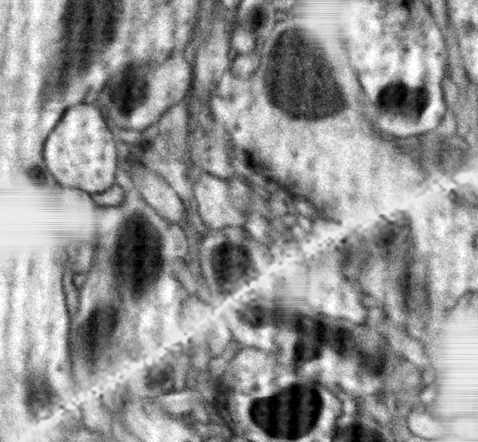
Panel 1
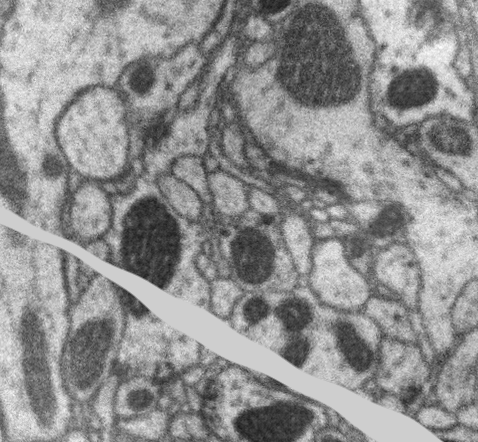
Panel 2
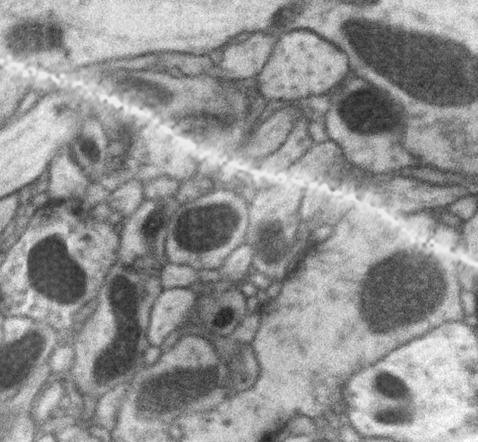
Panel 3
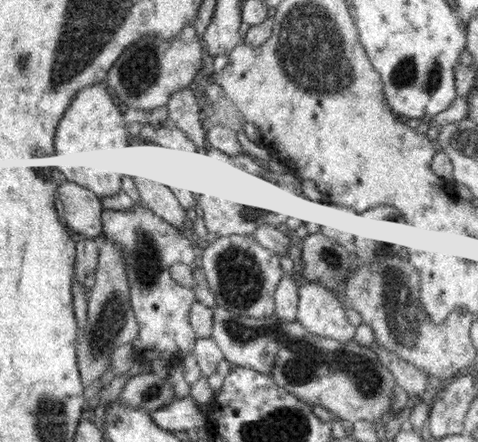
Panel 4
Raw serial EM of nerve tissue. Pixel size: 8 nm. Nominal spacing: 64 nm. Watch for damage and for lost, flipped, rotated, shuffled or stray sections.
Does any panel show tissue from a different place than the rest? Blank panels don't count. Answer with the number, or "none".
none

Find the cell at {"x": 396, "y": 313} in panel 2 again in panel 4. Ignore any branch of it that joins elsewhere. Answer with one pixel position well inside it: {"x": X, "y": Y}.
{"x": 415, "y": 383}

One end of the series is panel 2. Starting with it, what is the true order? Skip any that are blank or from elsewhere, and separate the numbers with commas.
2, 1, 4, 3

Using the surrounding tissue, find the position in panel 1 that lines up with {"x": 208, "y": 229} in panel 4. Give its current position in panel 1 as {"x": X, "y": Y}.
{"x": 202, "y": 219}

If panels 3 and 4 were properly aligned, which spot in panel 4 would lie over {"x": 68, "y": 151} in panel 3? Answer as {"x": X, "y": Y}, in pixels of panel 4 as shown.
{"x": 158, "y": 411}

